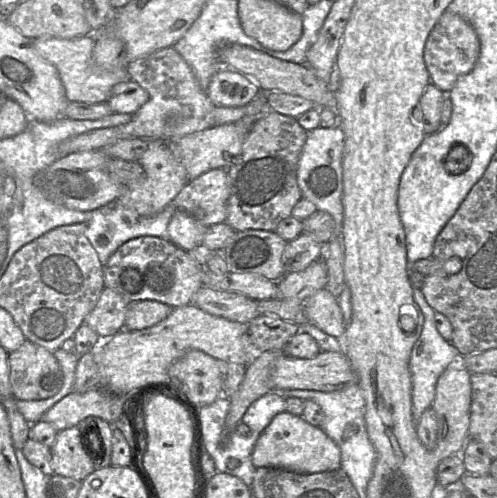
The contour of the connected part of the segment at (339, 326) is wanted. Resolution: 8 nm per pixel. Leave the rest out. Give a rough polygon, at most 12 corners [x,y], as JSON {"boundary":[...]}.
{"boundary":[[322,288],[302,305],[304,319],[342,339],[337,299]]}

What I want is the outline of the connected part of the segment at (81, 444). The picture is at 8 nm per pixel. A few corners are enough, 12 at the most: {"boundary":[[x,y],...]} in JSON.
{"boundary":[[76,425],[50,447],[54,474],[83,481],[98,458]]}

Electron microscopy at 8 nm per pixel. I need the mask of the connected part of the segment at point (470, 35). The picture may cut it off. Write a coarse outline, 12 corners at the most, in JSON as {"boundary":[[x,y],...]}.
{"boundary":[[444,12],[428,35],[430,84],[449,93],[480,54],[474,28]]}

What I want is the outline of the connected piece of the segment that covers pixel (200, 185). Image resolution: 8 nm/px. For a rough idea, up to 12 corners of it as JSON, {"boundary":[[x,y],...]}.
{"boundary":[[226,169],[189,181],[173,202],[210,226],[226,221]]}

